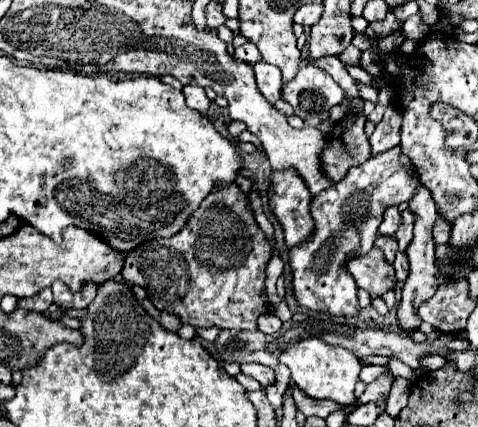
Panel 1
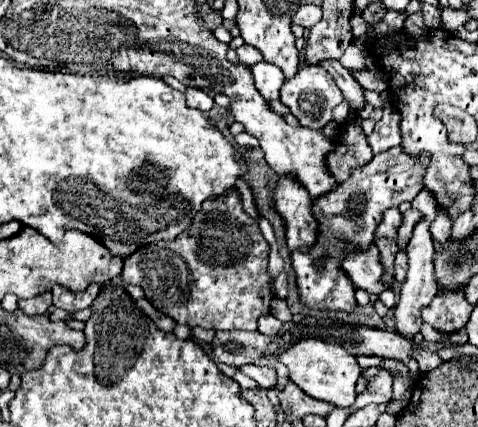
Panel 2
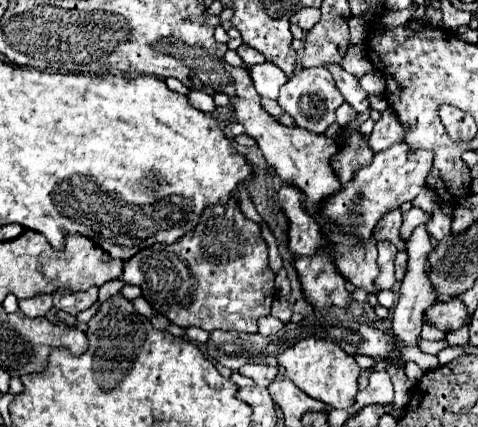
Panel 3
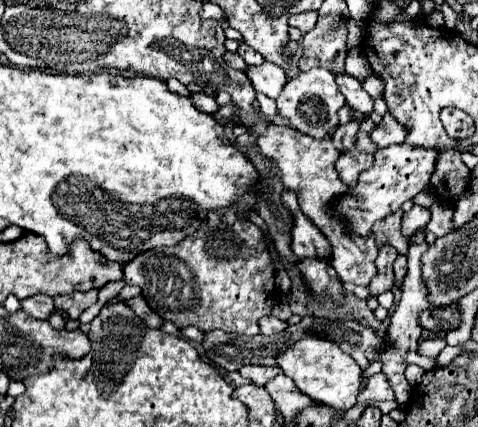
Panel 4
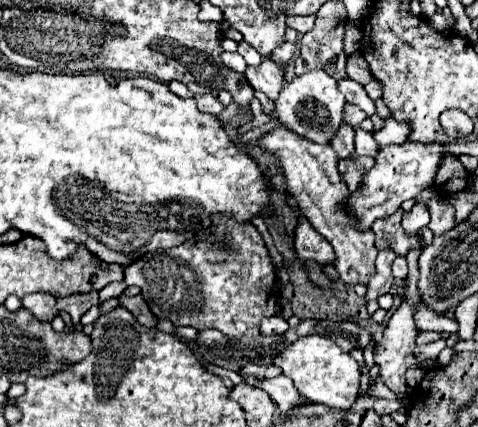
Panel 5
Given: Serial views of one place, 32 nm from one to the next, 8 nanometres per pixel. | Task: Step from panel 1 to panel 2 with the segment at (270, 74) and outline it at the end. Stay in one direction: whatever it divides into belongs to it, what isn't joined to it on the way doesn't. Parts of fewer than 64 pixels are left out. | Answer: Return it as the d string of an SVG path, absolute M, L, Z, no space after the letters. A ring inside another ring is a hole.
M268 62L254 64L250 70L252 70L252 76L254 76L256 90L266 100L278 100L278 92L282 88L282 84L286 82L282 70L276 68L276 66L272 66L272 64L268 64Z

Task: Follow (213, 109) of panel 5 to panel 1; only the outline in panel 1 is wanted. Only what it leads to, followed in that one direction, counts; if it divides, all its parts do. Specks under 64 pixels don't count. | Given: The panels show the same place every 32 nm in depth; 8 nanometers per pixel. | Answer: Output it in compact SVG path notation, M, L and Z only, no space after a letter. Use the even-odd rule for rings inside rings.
M184 86L184 96L186 96L186 104L190 108L196 108L200 112L206 112L212 104L212 100L206 96L206 92L200 86Z

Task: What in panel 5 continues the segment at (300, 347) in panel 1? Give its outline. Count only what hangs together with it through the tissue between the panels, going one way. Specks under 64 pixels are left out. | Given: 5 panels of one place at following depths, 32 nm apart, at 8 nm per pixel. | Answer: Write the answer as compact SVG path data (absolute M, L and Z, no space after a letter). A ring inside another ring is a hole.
M312 334L312 336L298 338L274 358L274 364L288 378L292 378L298 394L312 404L326 404L330 408L348 410L358 398L358 386L360 386L358 362L350 354L342 352L340 346L326 336Z

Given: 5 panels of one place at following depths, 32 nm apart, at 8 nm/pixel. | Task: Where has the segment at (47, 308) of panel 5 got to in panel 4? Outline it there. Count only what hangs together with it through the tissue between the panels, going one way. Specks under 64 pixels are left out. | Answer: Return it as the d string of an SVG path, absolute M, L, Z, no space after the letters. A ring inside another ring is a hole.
M44 294L28 296L28 298L22 300L22 310L28 312L30 316L38 318L38 320L48 320L50 314L56 310L54 308L54 298L52 296L44 296Z

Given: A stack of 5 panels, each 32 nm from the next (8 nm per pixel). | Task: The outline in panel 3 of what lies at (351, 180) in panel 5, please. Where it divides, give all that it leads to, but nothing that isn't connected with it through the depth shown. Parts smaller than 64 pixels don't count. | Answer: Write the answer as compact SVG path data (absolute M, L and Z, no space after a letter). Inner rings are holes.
M346 146L346 148L340 148L340 152L332 160L332 166L334 166L336 176L340 176L340 182L346 184L346 182L350 182L356 176L356 172L360 168L370 166L372 158L374 158L374 154L368 148Z

